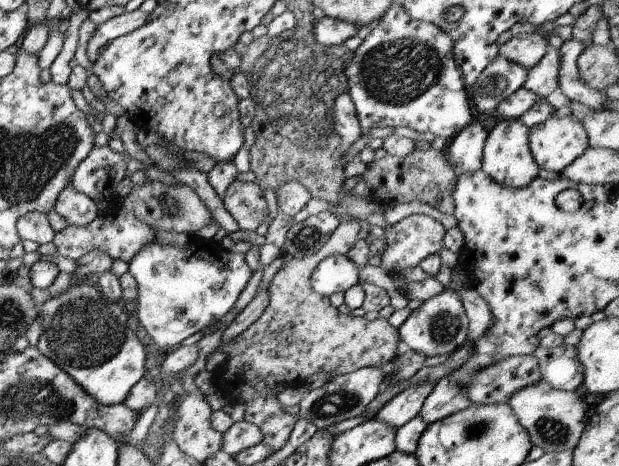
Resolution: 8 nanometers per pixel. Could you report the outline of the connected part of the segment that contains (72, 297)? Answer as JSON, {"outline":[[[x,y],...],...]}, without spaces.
{"outline":[[[71,280],[67,290],[46,301],[39,310],[40,330],[36,347],[57,368],[100,405],[118,405],[143,376],[145,350],[128,327],[121,304],[108,301],[95,286]]]}

